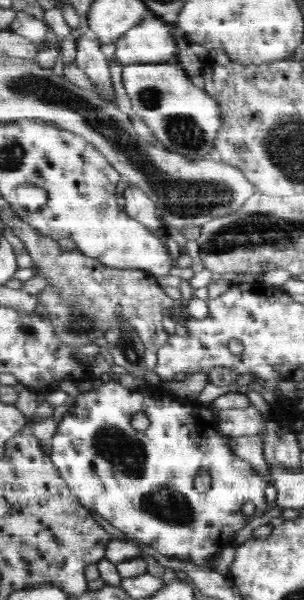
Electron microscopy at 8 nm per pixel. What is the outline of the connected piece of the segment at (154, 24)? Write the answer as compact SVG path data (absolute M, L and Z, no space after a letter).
M147 17L139 24L133 26L121 35L115 42L116 51L114 61L121 65L129 65L130 63L165 63L181 66L175 54L177 54L177 44L171 36L171 28L165 24L163 20Z

